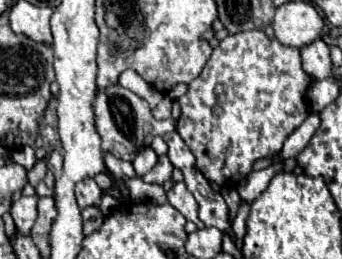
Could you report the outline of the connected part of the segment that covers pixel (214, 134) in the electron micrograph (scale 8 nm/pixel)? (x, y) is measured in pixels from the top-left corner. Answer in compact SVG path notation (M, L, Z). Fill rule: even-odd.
M258 29L228 35L214 49L202 73L188 85L188 93L178 99L182 113L176 131L194 153L196 165L208 181L220 187L236 187L252 171L256 159L276 155L284 139L308 117L306 91L310 83L312 77L302 69L300 49L284 47Z

